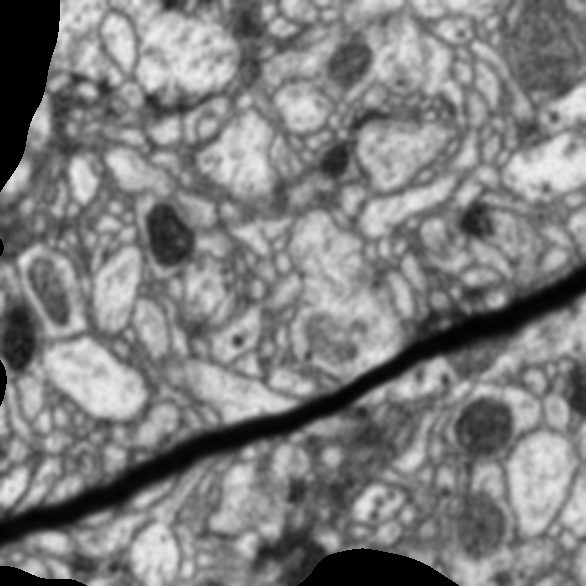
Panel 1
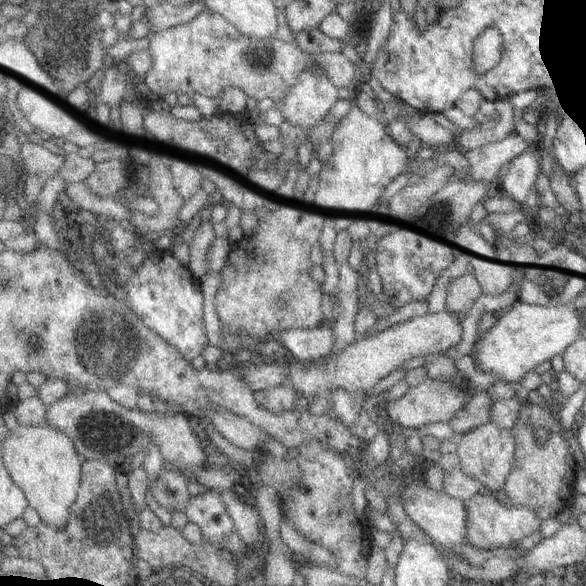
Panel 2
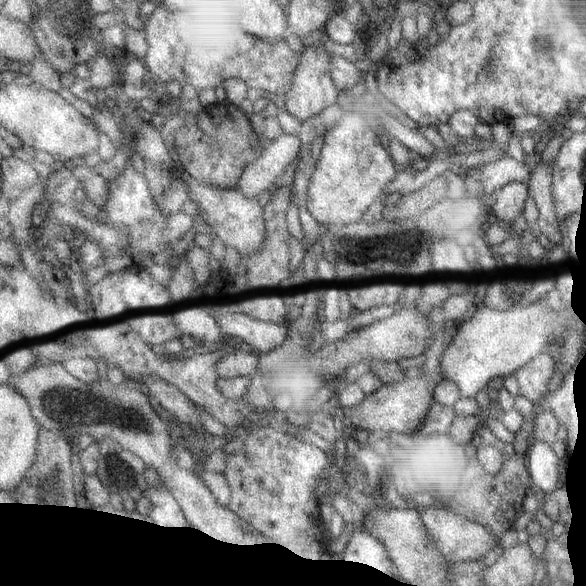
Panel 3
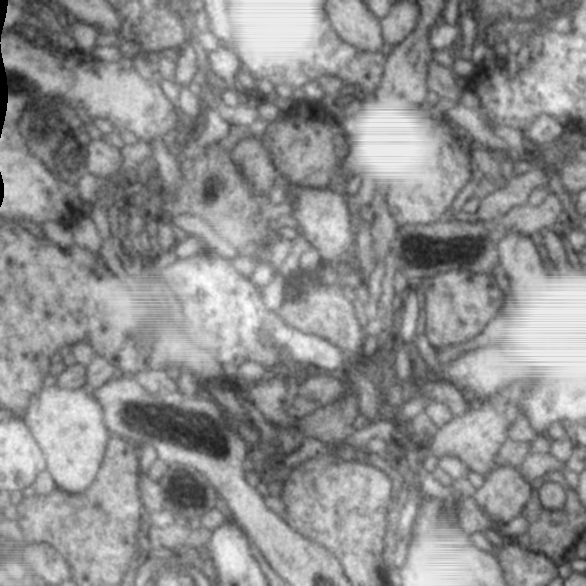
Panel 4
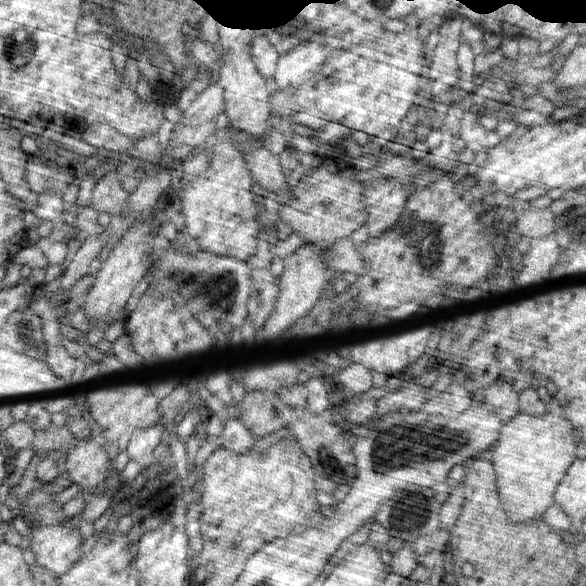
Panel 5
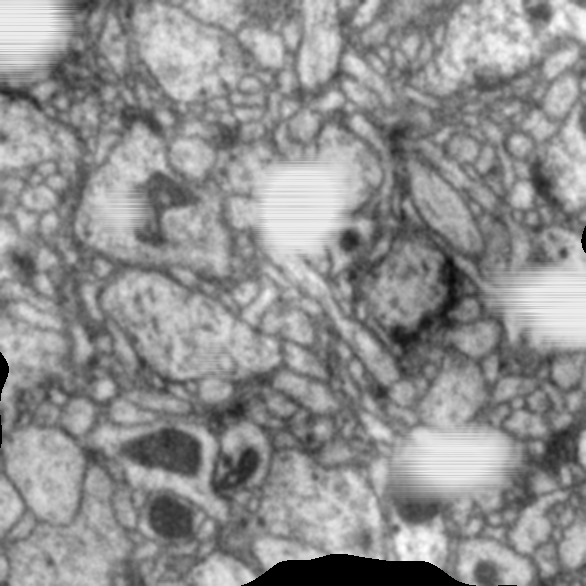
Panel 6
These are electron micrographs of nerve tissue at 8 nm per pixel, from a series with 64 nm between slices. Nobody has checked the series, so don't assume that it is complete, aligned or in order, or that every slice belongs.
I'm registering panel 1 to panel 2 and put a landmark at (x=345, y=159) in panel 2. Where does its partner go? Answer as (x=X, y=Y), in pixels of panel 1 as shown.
(x=262, y=160)

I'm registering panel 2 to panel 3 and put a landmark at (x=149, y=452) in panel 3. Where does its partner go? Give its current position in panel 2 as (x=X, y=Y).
(x=193, y=471)

